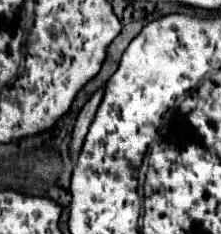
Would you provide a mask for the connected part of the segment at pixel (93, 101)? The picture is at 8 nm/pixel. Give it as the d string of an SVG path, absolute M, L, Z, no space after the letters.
M99 87L99 89L87 99L87 103L83 105L83 109L81 109L79 117L77 117L77 125L75 125L75 131L73 131L73 143L71 143L71 159L73 159L73 161L77 159L77 153L79 153L79 149L81 149L81 145L83 145L83 139L85 139L85 135L87 135L87 131L89 131L89 125L91 125L95 113L97 113L97 107L99 107L99 103L101 103L103 91L105 91L105 89Z

